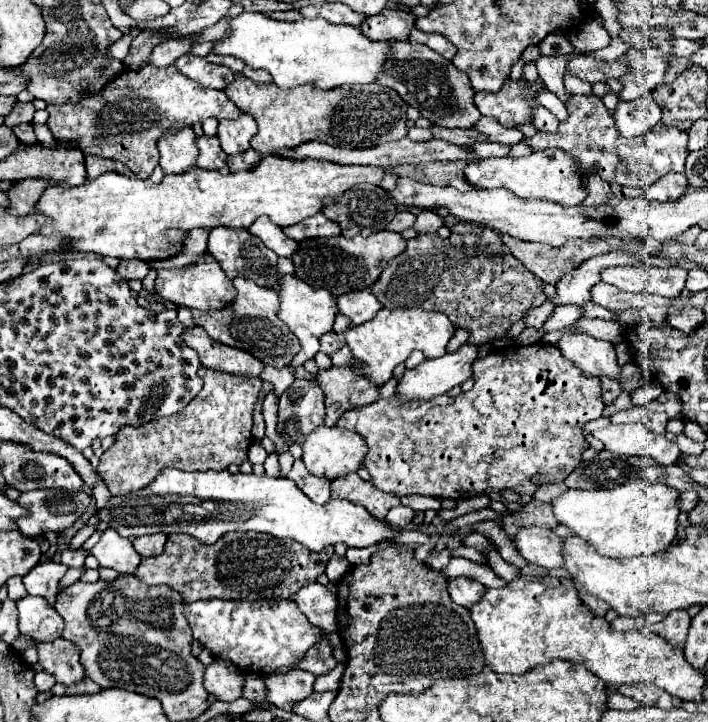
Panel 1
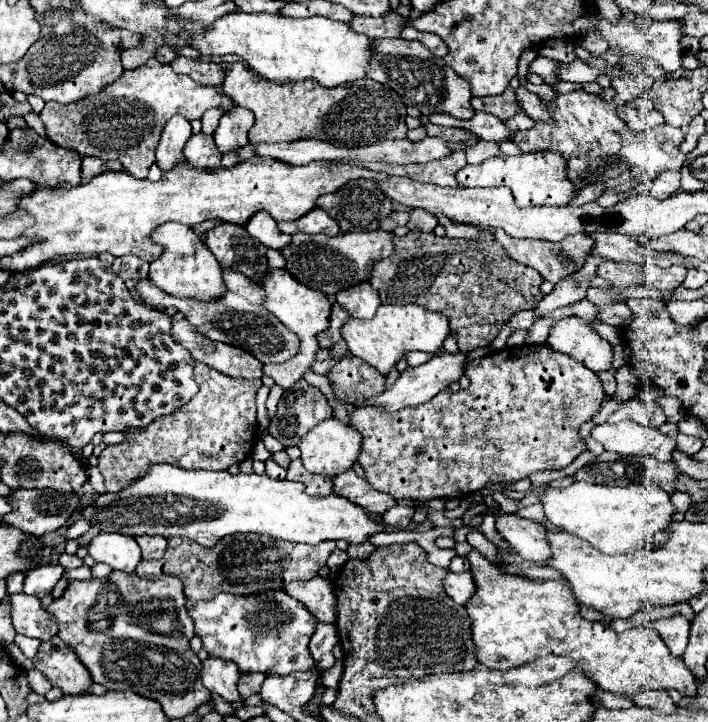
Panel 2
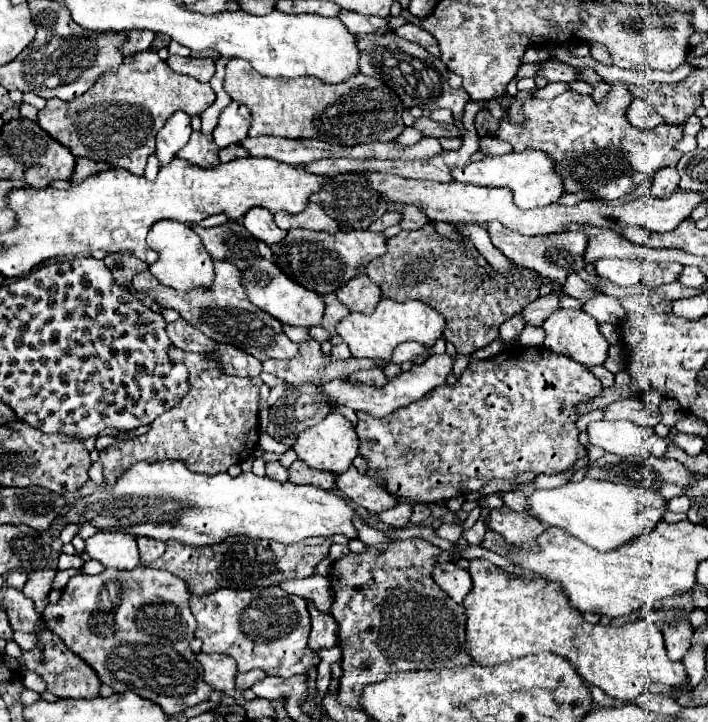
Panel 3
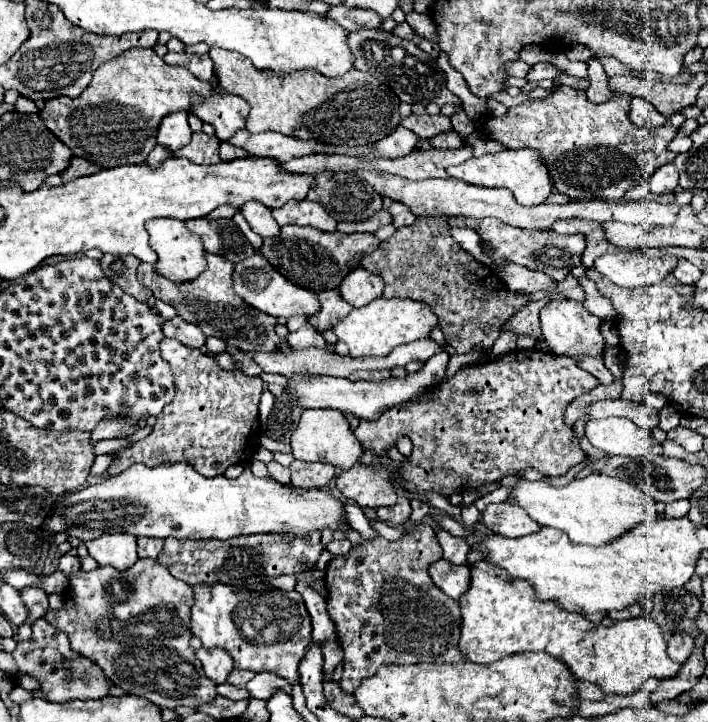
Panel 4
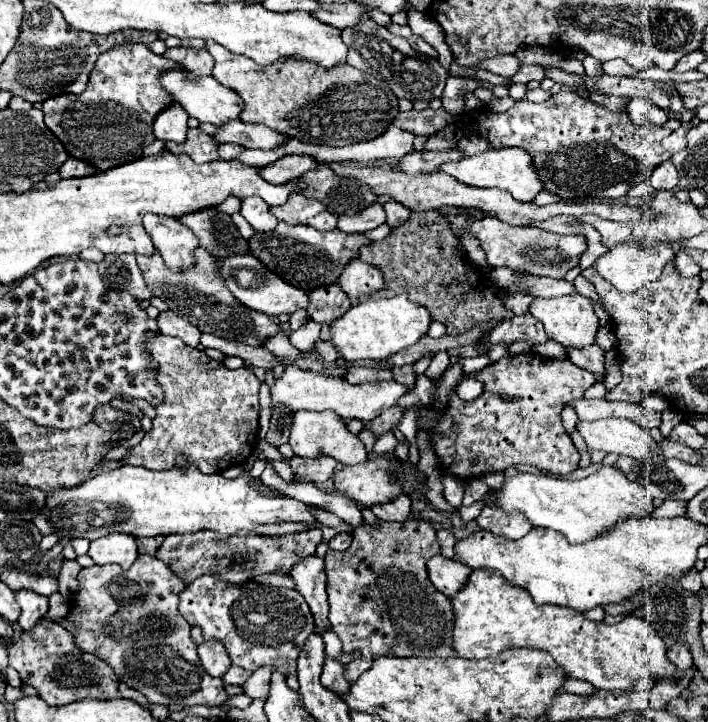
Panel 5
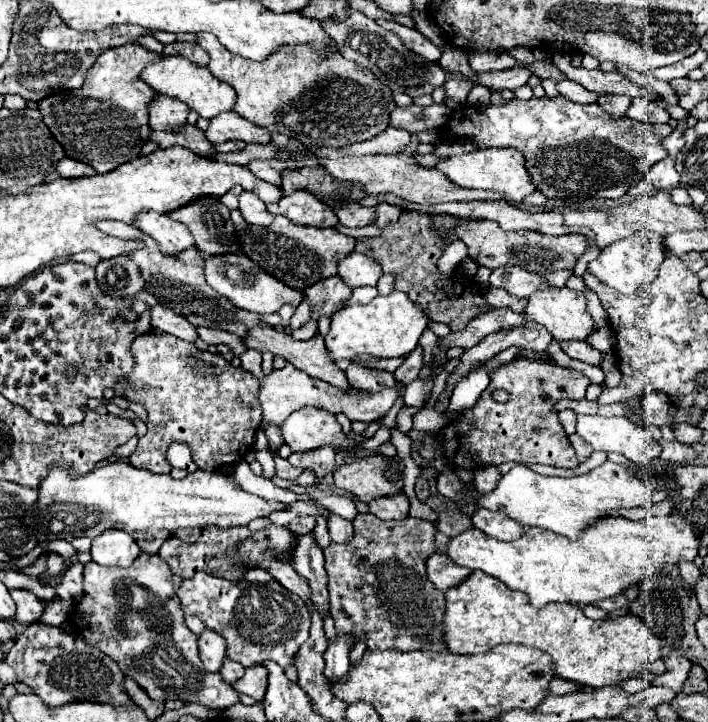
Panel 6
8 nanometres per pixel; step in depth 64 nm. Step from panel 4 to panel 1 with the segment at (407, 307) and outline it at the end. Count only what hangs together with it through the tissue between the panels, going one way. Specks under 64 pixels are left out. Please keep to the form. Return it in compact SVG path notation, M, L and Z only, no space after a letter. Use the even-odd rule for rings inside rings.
M382 308L372 320L360 326L350 326L348 332L344 332L344 338L356 360L364 362L364 372L370 376L370 380L384 384L392 378L396 364L404 362L412 350L424 352L426 358L444 356L446 344L452 338L454 330L456 328L452 328L452 322L442 312L426 312L422 308Z

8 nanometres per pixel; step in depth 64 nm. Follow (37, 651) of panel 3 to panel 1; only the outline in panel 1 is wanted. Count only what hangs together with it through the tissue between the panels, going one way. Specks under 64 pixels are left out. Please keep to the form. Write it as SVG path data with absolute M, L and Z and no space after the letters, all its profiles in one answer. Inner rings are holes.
M62 638L38 644L38 664L44 668L44 672L52 674L58 684L64 686L74 686L82 682L86 676L78 656L78 648Z

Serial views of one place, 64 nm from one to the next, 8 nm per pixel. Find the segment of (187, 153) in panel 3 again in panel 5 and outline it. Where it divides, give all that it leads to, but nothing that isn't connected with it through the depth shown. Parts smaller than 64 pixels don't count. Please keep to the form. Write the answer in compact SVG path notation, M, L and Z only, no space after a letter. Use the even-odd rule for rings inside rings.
M190 128L188 136L182 144L166 142L166 148L176 154L180 154L180 152L190 154L196 162L212 162L218 158L218 144L214 142L212 136L208 136L200 128Z

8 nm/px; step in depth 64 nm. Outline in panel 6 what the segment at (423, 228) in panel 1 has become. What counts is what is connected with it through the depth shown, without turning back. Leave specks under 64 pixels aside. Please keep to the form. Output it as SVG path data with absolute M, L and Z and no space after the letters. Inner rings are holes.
M382 202L382 204L378 204L378 206L376 206L376 220L372 222L372 226L376 226L376 228L386 228L388 224L396 222L400 214L402 214L402 210L400 210L400 208L396 208L396 206L392 206L392 204Z

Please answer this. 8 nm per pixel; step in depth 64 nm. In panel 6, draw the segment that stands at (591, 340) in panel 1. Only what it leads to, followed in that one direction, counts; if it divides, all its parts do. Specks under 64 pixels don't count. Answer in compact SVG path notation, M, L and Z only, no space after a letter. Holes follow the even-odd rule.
M556 286L538 288L528 298L524 314L528 318L532 318L534 322L542 324L556 340L586 340L586 336L590 336L594 332L594 328L592 328L594 320L586 312L586 298L582 296L582 292L570 290L566 286L562 286L562 288L556 288Z

